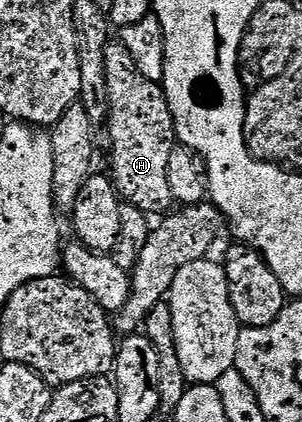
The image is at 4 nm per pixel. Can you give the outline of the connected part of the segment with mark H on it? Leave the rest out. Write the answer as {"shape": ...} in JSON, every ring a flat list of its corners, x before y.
{"shape":[[119,43,109,44,106,51,106,79,108,145,112,148,110,180,116,186,123,204,133,205,138,211,149,215,163,214,174,205,168,176,170,155,178,141,168,98,161,86,150,83,150,79,134,67,130,51]]}

